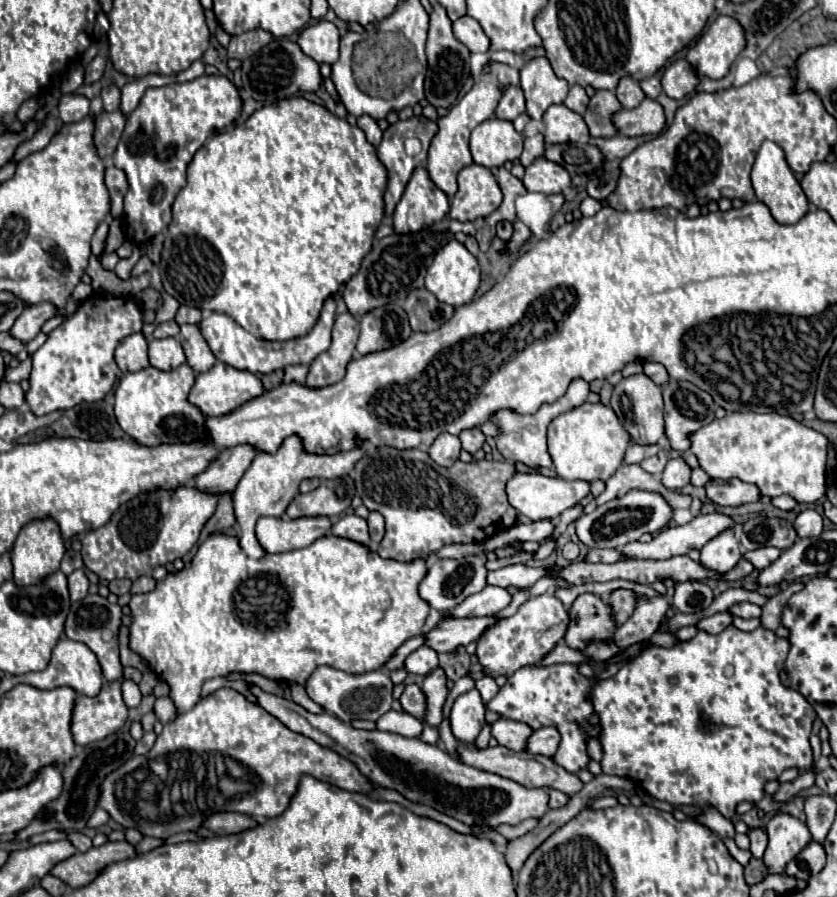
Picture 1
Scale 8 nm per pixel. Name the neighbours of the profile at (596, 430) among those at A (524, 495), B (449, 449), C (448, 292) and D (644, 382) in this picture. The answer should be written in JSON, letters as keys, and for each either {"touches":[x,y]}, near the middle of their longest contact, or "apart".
{"A":{"touches":[573,479]},"B":"apart","C":"apart","D":{"touches":[620,423]}}

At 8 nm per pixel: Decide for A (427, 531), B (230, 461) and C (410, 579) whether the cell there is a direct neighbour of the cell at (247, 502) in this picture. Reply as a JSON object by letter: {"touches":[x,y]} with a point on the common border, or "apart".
{"A":{"touches":[360,458]},"B":{"touches":[244,471]},"C":{"touches":[244,551]}}

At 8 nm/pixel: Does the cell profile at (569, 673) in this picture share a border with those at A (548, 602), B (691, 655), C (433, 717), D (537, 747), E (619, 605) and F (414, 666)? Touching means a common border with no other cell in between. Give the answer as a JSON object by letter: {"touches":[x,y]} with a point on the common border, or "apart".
{"A":{"touches":[522,667]},"B":{"touches":[594,711]},"C":"apart","D":{"touches":[558,732]},"E":"apart","F":"apart"}

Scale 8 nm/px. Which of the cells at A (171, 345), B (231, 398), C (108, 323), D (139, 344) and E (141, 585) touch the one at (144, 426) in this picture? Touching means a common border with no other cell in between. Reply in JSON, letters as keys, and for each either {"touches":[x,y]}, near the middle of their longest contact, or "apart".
{"A":{"touches":[167,370]},"B":{"touches":[191,402]},"C":{"touches":[117,381]},"D":{"touches":[136,371]},"E":"apart"}

